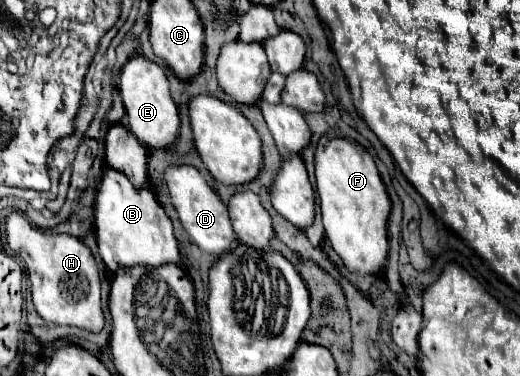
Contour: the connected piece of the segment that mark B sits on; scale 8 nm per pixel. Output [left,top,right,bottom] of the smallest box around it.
[95,169,181,273]

